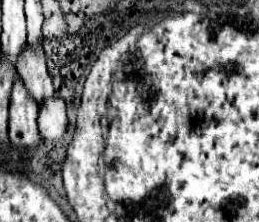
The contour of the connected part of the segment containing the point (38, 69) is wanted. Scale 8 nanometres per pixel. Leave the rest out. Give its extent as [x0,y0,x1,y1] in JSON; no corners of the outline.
[17,47,55,109]

